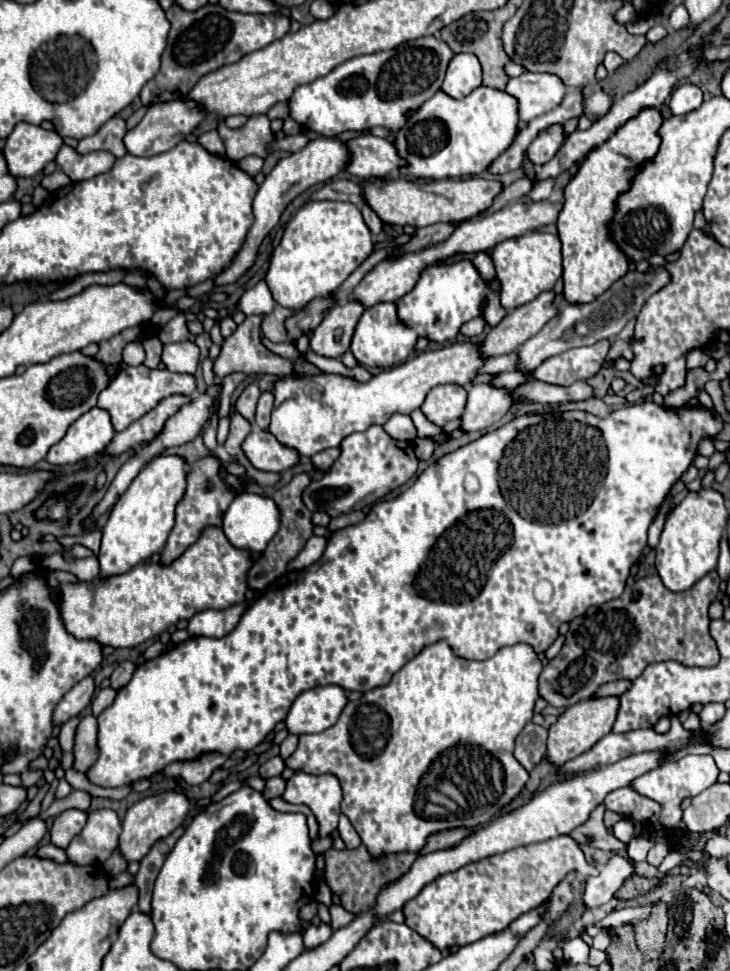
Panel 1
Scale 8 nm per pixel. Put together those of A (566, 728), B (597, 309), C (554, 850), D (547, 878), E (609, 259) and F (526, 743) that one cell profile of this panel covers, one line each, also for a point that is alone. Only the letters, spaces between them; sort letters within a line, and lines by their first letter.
A
B
C D
E
F

